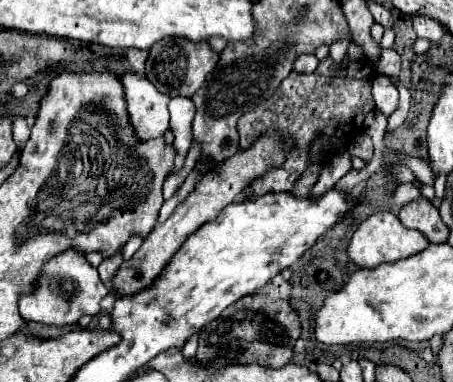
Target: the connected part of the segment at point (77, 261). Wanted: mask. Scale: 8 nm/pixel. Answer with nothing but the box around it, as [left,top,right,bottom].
[20,251,108,325]

